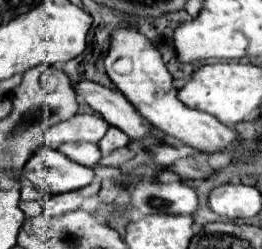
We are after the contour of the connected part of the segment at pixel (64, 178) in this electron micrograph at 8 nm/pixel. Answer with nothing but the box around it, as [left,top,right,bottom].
[21,144,95,196]

